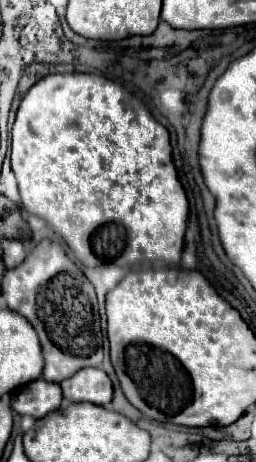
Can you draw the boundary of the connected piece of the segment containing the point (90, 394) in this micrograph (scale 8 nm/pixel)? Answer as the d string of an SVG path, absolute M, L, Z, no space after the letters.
M84 367L70 379L60 383L62 393L70 401L90 401L106 407L112 401L112 381L110 377L96 367Z

